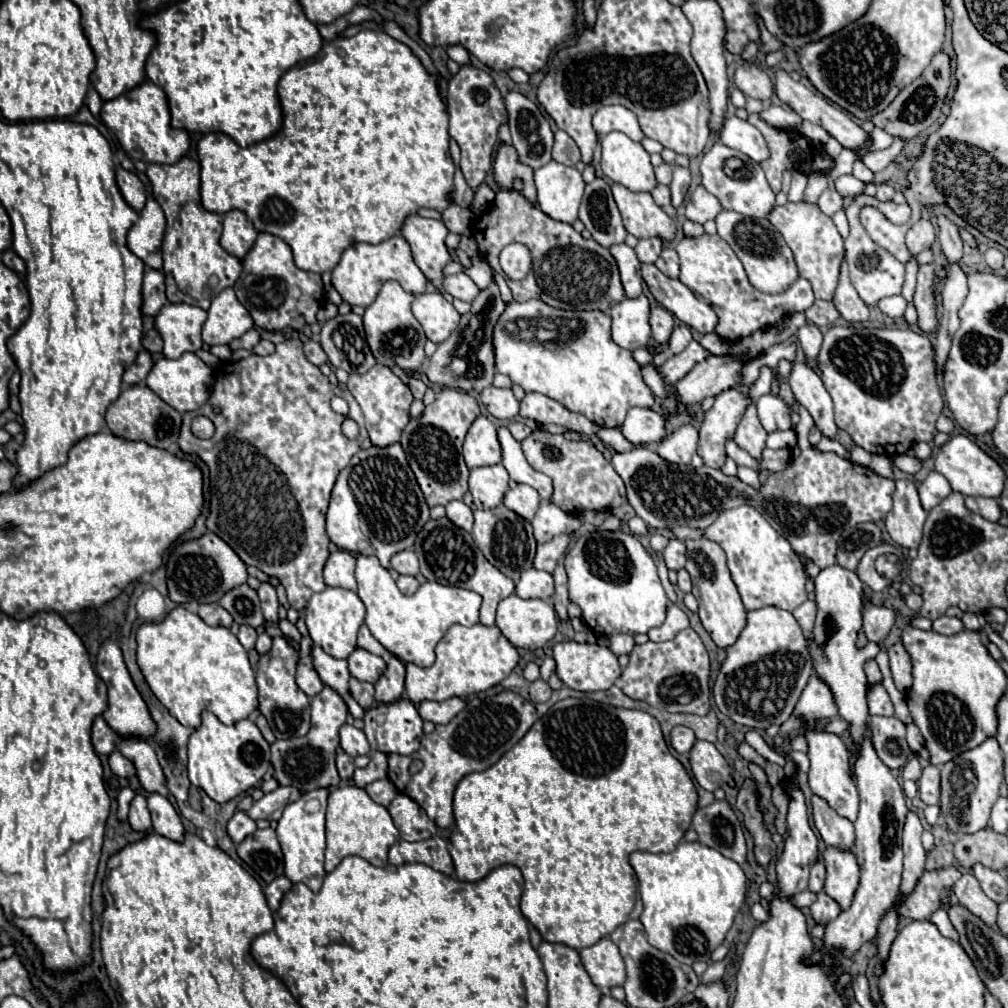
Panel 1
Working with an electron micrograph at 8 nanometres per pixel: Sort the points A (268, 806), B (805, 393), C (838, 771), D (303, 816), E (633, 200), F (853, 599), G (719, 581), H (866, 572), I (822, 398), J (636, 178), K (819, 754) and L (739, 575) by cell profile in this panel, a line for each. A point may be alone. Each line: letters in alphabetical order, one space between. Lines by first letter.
A
B I
C K
D
E
F
G
H
J
L

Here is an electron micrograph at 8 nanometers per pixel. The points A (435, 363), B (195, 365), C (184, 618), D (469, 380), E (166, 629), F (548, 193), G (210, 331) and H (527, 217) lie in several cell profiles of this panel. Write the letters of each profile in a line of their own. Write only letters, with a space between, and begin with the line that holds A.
A D
B
C E
F
G
H

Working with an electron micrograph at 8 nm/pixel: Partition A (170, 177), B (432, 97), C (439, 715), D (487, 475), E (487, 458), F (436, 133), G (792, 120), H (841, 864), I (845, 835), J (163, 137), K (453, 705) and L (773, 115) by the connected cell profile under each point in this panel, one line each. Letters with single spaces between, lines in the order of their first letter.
A
B F
C K
D
E
G L
H
I
J

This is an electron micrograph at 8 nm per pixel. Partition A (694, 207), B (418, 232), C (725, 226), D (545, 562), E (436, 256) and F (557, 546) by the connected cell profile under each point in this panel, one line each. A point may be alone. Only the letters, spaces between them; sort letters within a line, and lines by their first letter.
A
B E
C
D F

